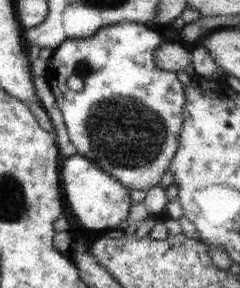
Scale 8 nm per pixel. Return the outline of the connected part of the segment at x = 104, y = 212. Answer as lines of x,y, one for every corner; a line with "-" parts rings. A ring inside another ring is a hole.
76,153
65,158
60,179
65,205
69,213
73,213
69,219
79,227
79,231
87,233
87,236
99,237
106,231
117,229
122,221
128,220
131,206
134,204
130,187
123,185
116,177
103,171
84,155

